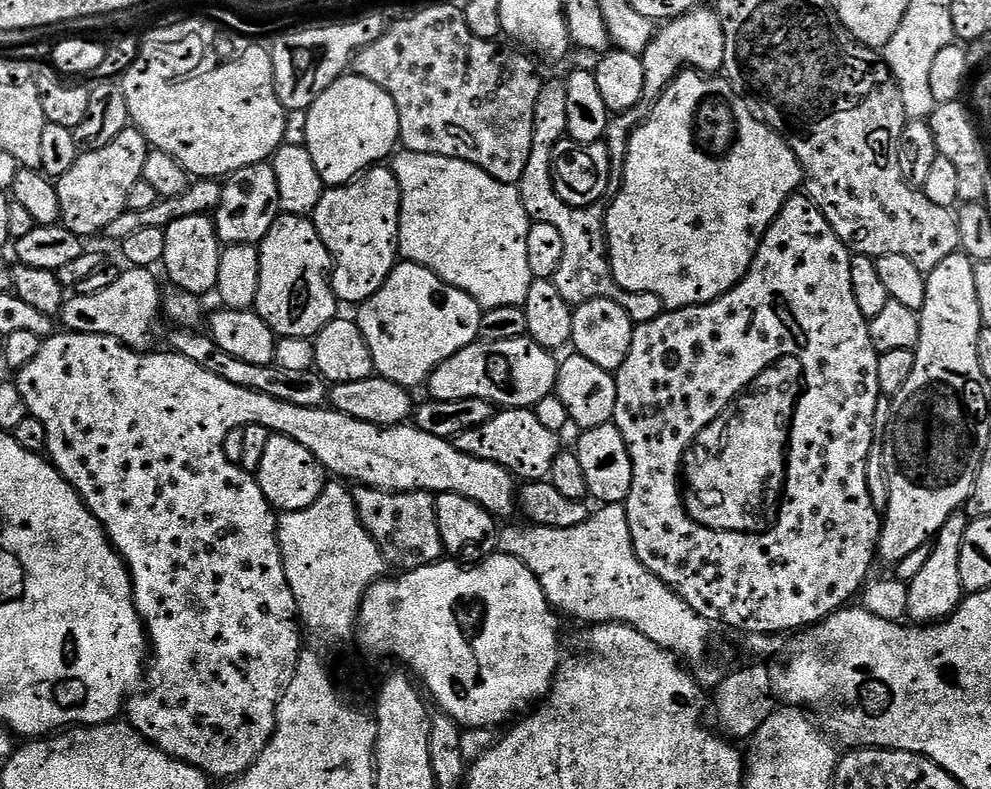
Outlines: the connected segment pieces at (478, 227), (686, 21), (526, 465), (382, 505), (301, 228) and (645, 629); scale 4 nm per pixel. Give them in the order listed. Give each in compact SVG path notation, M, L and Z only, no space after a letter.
M400 150L391 157L390 167L400 187L399 255L407 263L422 266L442 278L442 282L470 294L482 310L521 307L526 302L526 294L530 294L533 281L530 262L526 259L526 238L533 221L526 214L526 206L522 206L519 187L498 182L498 178L470 162L438 154Z
M711 7L696 8L676 20L669 20L657 31L656 37L646 46L642 57L646 70L644 99L634 110L637 121L645 120L650 111L649 102L656 101L668 89L670 82L680 72L695 70L701 74L716 74L724 67L726 38L722 30L719 12Z
M505 408L492 415L490 422L482 422L482 426L474 426L458 434L454 443L462 454L494 462L502 466L505 473L513 472L514 475L521 476L521 481L544 482L550 474L550 466L554 466L554 458L558 458L562 451L560 439L558 433L546 430L546 426L538 422L533 409Z
M356 486L351 489L354 506L362 526L374 538L385 561L400 572L430 566L445 555L442 534L438 534L436 496L430 492L387 492Z
M277 216L258 247L260 273L254 311L272 327L277 337L314 338L329 322L337 319L338 301L332 293L330 279L334 261L308 216Z
M600 504L597 509L586 522L569 528L501 527L496 548L499 555L518 558L532 571L557 613L585 620L588 626L629 624L683 661L697 684L715 689L734 671L734 663L726 649L712 648L713 625L703 620L666 582L642 566L630 538L627 507Z

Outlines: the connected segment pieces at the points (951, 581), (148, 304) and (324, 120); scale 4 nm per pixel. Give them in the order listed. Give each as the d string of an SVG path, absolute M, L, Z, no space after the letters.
M963 511L955 512L942 526L942 530L936 533L930 544L930 558L922 565L922 571L914 574L912 580L907 581L908 586L908 615L909 621L917 625L935 624L942 620L947 620L956 609L960 601L964 599L966 593L962 586L962 574L958 574L958 558L962 554L962 534L966 534L966 526L969 517Z
M129 267L121 271L114 286L106 286L106 290L98 290L98 294L73 295L65 299L63 327L70 332L113 336L127 348L134 348L138 352L149 351L153 347L152 327L162 320L162 284L156 281L156 274L147 268Z
M345 74L335 80L307 109L304 118L306 155L314 162L321 185L350 184L397 151L400 123L394 98L361 76Z

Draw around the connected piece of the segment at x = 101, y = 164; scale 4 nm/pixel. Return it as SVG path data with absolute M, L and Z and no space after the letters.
M131 126L124 128L110 146L102 150L82 152L80 157L55 181L58 190L60 223L73 234L89 238L95 232L103 233L118 218L128 211L130 190L143 177L150 145L145 136Z

